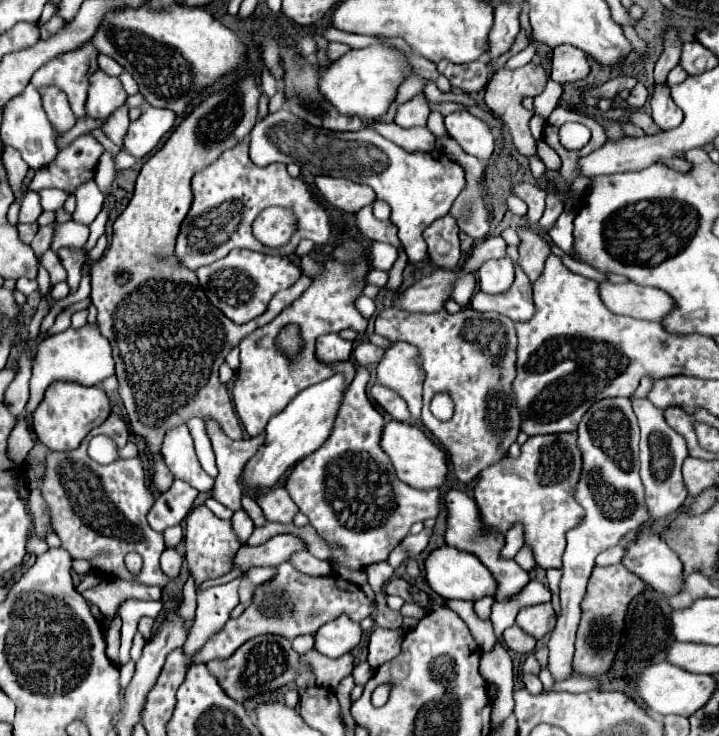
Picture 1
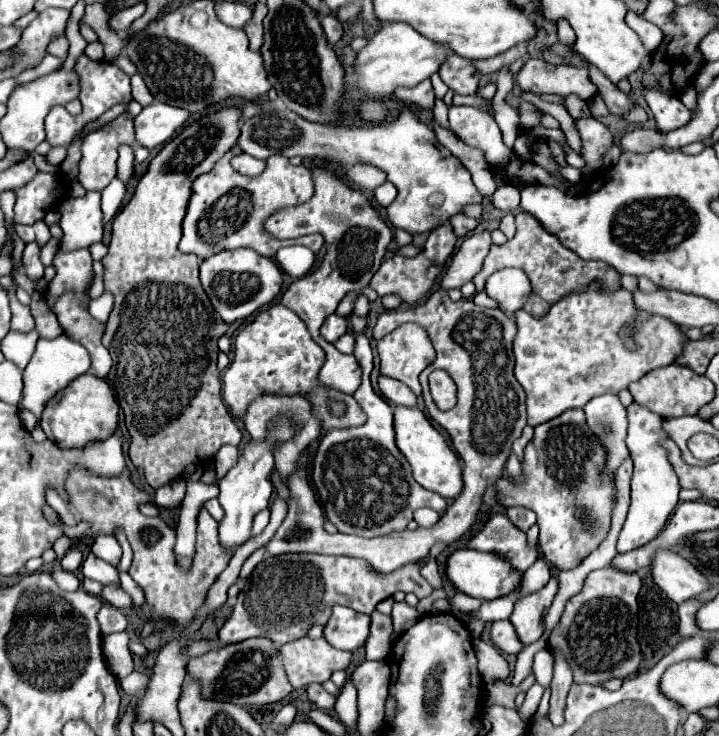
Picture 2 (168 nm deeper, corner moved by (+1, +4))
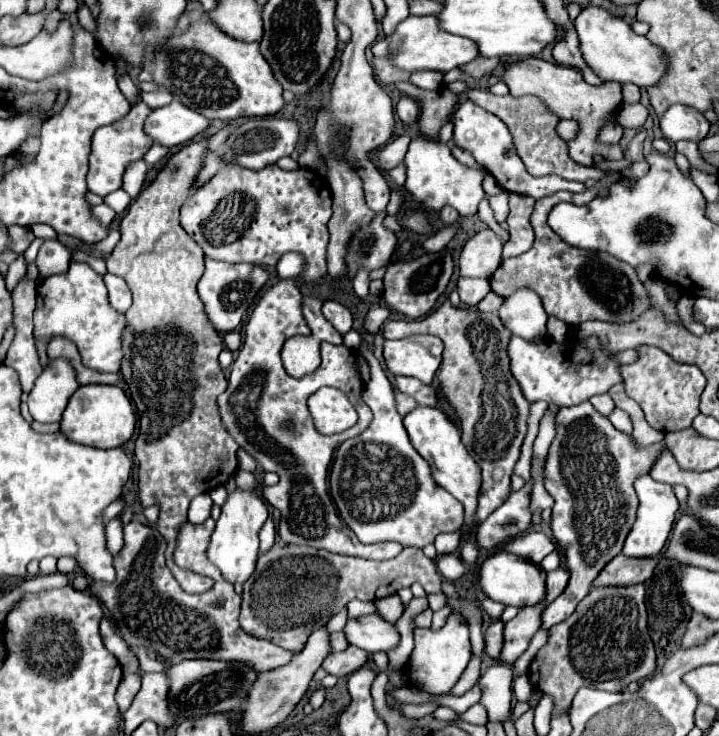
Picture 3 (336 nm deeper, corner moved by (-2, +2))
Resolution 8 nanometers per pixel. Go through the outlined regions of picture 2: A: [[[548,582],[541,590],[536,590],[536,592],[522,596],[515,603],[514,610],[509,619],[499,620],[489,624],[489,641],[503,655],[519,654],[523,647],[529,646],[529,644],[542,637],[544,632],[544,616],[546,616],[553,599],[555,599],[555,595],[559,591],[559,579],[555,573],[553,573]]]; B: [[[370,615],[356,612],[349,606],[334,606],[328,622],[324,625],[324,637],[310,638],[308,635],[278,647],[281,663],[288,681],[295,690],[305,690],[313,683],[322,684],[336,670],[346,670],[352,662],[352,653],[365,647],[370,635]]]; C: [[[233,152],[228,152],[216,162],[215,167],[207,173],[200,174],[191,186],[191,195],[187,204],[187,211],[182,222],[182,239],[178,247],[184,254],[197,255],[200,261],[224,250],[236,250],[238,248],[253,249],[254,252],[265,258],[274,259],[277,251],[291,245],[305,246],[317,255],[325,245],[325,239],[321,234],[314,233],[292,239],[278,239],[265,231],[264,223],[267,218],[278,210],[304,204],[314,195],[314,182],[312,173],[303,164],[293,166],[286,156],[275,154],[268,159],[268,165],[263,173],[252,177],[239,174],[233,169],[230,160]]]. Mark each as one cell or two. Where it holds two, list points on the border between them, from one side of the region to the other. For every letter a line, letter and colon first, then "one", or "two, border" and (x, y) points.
A: two, border (509, 619), (516, 637), (524, 646)
B: two, border (323, 637), (334, 647), (352, 652)
C: one

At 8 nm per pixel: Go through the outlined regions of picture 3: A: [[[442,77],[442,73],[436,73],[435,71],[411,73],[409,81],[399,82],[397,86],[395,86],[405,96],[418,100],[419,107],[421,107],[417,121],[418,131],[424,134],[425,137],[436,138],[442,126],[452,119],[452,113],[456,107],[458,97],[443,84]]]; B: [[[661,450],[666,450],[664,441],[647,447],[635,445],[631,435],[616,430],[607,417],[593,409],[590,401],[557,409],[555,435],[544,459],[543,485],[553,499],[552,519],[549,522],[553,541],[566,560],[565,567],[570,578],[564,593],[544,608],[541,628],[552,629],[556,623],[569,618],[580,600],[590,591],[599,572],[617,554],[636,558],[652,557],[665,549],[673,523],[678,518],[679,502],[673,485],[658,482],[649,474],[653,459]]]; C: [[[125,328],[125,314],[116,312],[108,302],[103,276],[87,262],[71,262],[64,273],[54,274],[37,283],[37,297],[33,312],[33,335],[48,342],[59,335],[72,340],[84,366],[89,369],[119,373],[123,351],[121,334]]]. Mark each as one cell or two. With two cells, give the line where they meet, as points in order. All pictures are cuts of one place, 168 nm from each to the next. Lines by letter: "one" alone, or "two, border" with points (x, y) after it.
A: two, border (408, 82), (417, 88), (426, 90), (435, 90), (443, 84)
B: two, border (648, 473), (642, 473), (633, 482), (638, 505), (635, 519), (626, 534), (621, 552)
C: one

